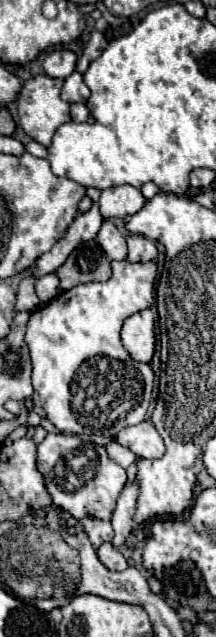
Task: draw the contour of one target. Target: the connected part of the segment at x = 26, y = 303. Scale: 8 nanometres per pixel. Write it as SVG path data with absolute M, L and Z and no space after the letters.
M34 276L22 278L22 282L18 286L18 292L16 292L16 310L18 312L34 310L34 284L36 284Z

